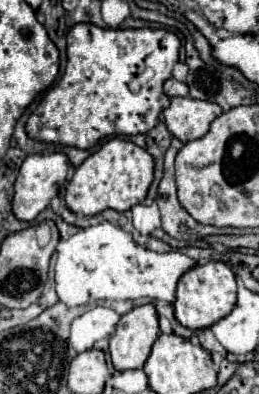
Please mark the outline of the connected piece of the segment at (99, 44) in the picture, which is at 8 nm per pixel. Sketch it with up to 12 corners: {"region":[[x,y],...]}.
{"region":[[76,23],[30,139],[148,133],[180,39]]}

